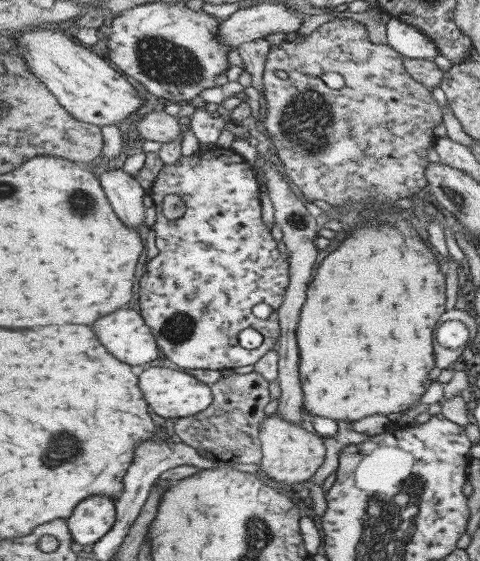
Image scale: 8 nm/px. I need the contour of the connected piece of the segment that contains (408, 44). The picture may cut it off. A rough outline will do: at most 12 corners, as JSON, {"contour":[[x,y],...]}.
{"contour":[[390,17],[388,47],[410,59],[430,60],[436,45],[418,29]]}

